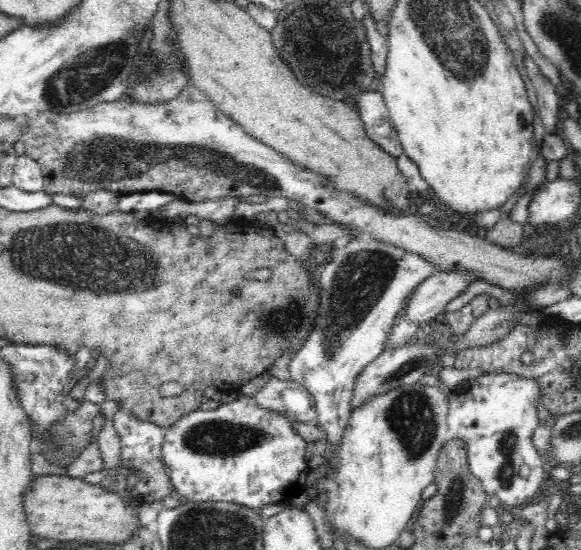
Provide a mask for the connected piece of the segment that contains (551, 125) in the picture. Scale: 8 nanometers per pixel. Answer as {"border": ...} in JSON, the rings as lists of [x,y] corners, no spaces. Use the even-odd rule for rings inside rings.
{"border":[[[524,54],[524,56],[524,62],[527,68],[526,74],[530,78],[530,82],[535,86],[539,114],[545,128],[544,134],[559,133],[560,131],[556,127],[559,101],[556,86],[542,74],[540,69],[537,69],[536,63],[530,57],[527,57],[527,54]]]}

